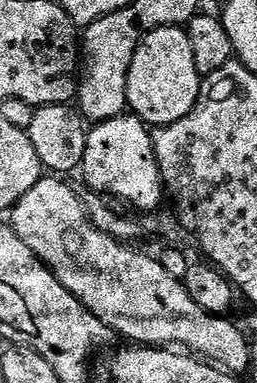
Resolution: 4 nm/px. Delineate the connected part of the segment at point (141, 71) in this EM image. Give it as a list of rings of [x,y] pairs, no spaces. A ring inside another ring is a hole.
[[[158,26],[142,35],[126,77],[126,105],[147,127],[167,126],[192,112],[200,98],[203,75],[196,72],[192,44],[180,26]]]

